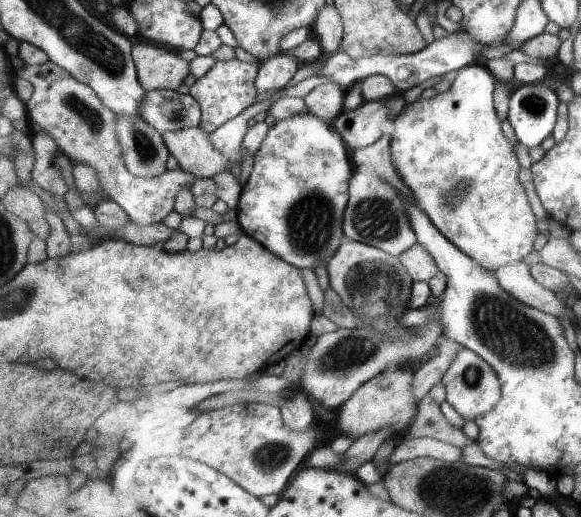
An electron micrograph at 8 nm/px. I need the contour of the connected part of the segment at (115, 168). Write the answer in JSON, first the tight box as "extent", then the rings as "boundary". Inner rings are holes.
{"extent":[16,60,201,225],"boundary":[[[49,60],[45,65],[32,66],[25,65],[18,70],[16,75],[27,81],[31,81],[35,85],[36,90],[31,101],[26,103],[26,109],[31,118],[31,133],[39,131],[47,131],[49,135],[53,135],[53,139],[59,143],[60,151],[64,152],[73,163],[83,162],[93,165],[99,171],[99,177],[102,189],[107,195],[118,201],[127,211],[133,221],[137,221],[139,225],[157,225],[164,223],[168,215],[176,211],[177,197],[179,193],[189,187],[193,191],[195,183],[201,177],[197,177],[195,173],[187,171],[185,167],[179,166],[175,170],[167,170],[163,175],[153,178],[138,178],[131,173],[125,161],[125,153],[123,153],[123,145],[117,133],[117,112],[109,109],[96,89],[92,85],[79,81],[71,71],[67,71],[61,65],[53,63]]]}

